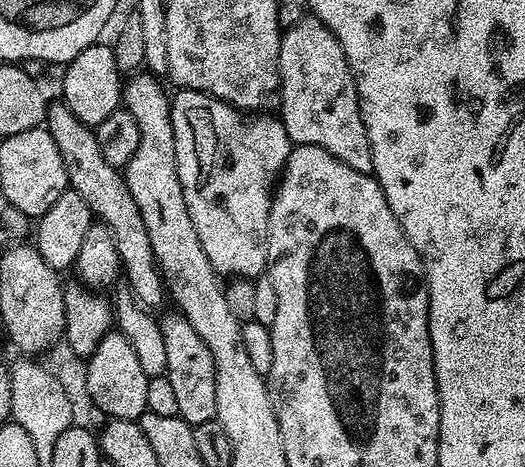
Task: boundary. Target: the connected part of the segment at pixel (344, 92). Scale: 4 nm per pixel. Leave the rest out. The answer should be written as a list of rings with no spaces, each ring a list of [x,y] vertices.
[[[312,16],[301,18],[282,33],[279,76],[281,77],[279,117],[285,126],[290,143],[298,146],[318,146],[331,152],[331,156],[343,160],[343,164],[355,168],[355,172],[373,174],[371,140],[361,119],[361,101],[357,95],[357,85],[349,61],[343,52],[343,44],[339,44],[336,36],[318,18]]]

